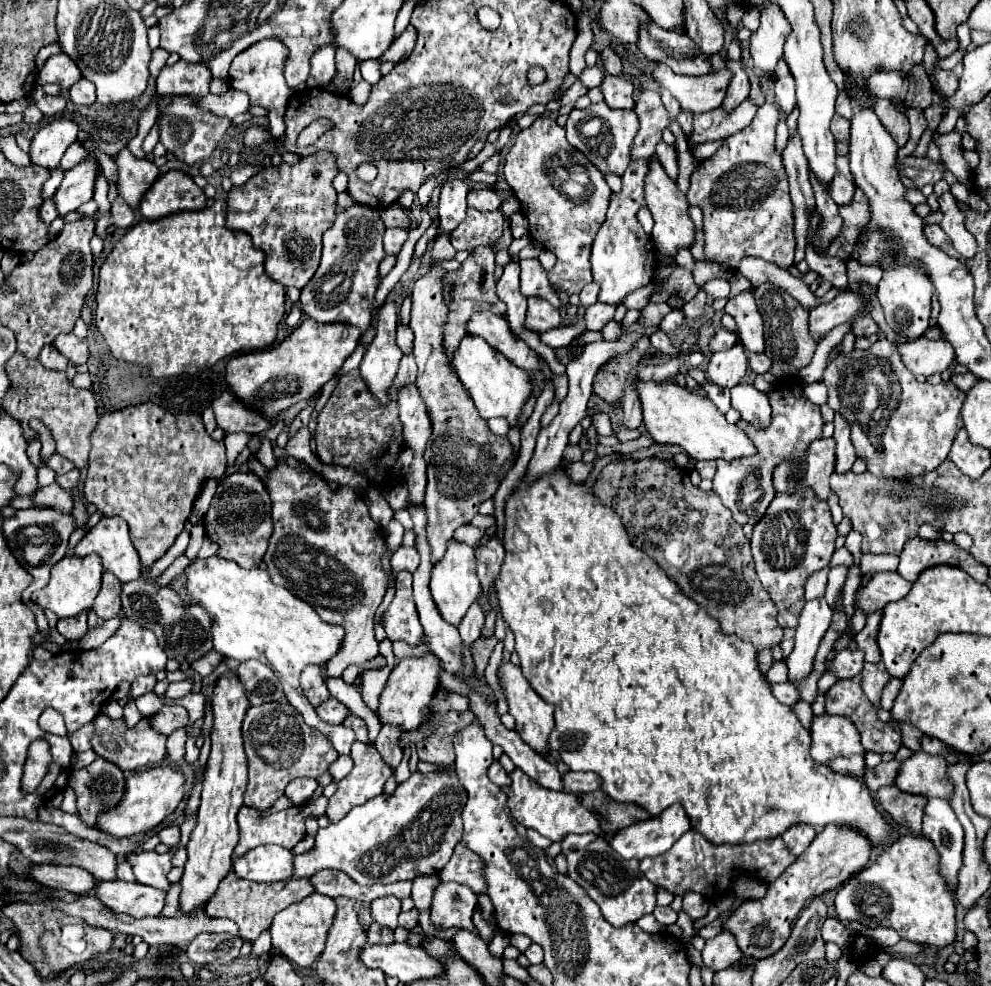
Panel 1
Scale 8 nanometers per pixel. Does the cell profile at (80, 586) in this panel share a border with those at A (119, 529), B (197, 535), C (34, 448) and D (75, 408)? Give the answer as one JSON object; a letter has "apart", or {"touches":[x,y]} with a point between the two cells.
{"A":{"touches":[91,553]},"B":"apart","C":"apart","D":"apart"}

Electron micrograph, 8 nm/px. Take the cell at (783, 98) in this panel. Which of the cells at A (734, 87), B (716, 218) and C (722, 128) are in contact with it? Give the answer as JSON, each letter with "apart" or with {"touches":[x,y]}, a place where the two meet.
{"A":"apart","B":{"touches":[777,107]},"C":"apart"}

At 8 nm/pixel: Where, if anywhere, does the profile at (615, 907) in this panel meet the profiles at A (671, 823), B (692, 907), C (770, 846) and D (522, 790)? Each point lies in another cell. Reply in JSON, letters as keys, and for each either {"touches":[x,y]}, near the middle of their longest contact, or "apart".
{"A":{"touches":[621,855]},"B":"apart","C":{"touches":[645,875]},"D":{"touches":[580,833]}}

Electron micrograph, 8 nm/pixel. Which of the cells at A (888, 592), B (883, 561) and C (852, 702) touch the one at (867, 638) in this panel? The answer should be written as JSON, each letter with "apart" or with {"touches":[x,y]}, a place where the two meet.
{"A":{"touches":[873,612]},"B":"apart","C":"apart"}

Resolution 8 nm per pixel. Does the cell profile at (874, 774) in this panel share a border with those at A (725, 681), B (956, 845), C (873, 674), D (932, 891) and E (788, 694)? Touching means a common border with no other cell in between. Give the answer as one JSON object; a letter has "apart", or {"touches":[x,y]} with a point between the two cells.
{"A":{"touches":[864,784]},"B":"apart","C":"apart","D":"apart","E":"apart"}

